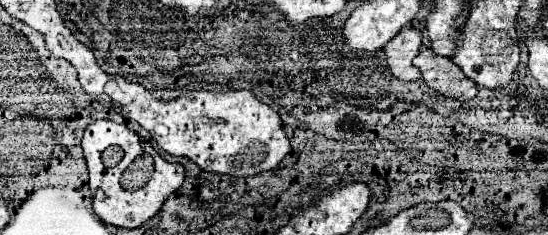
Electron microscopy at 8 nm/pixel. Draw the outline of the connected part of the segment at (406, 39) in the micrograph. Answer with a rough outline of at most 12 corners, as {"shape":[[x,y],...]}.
{"shape":[[407,25],[385,45],[397,79],[415,81],[421,31]]}

